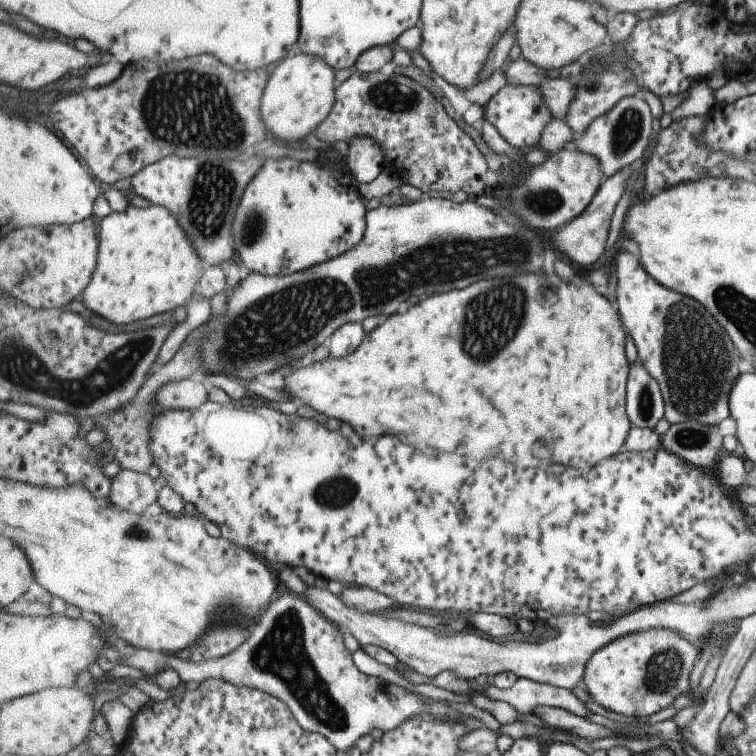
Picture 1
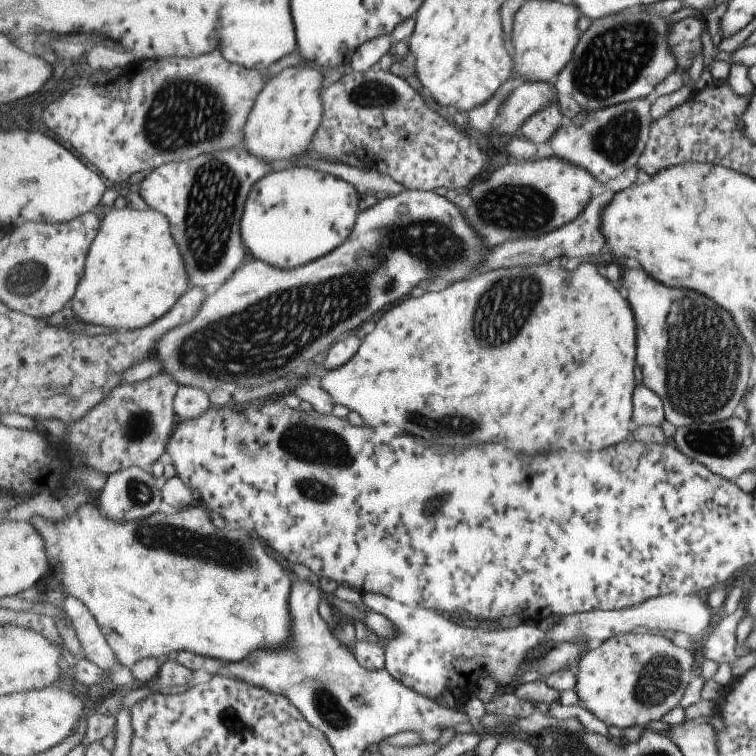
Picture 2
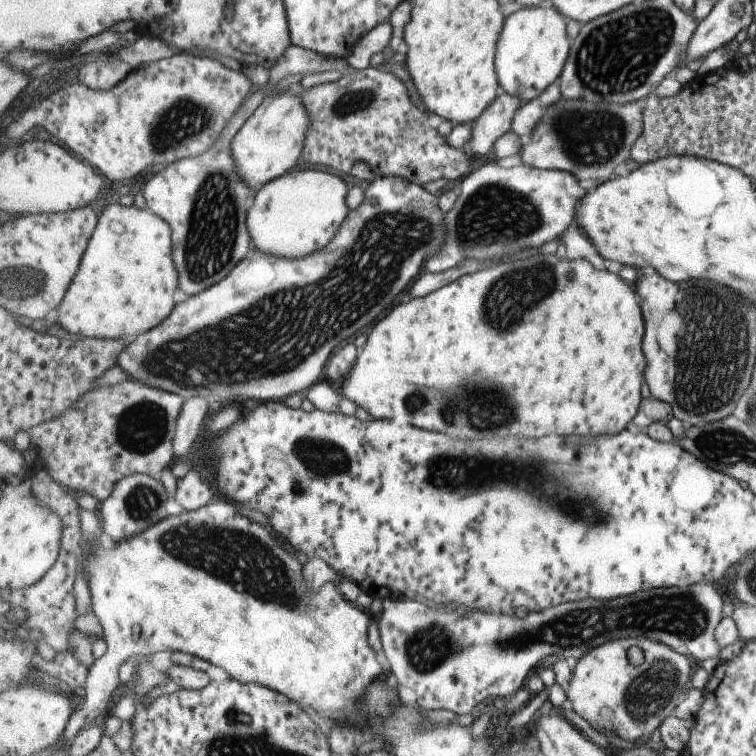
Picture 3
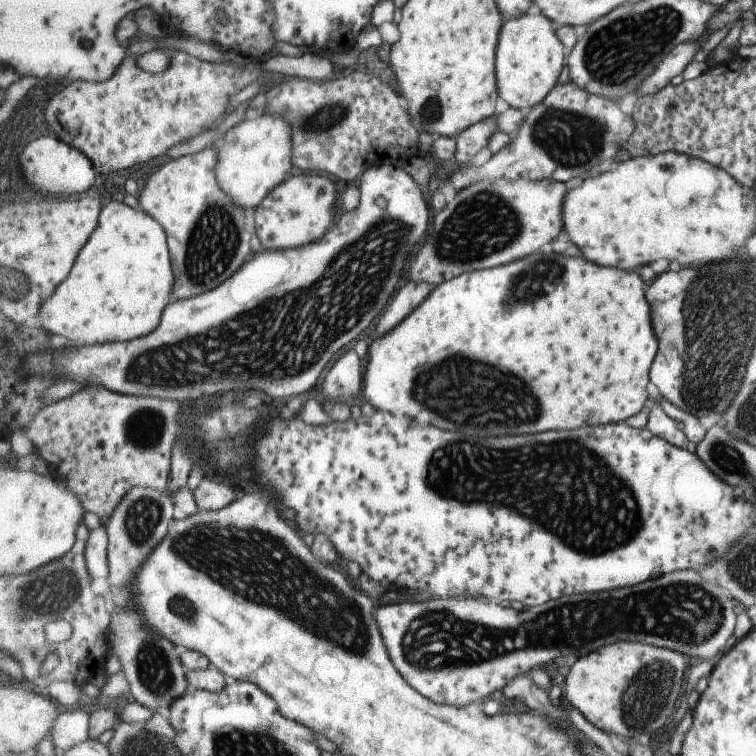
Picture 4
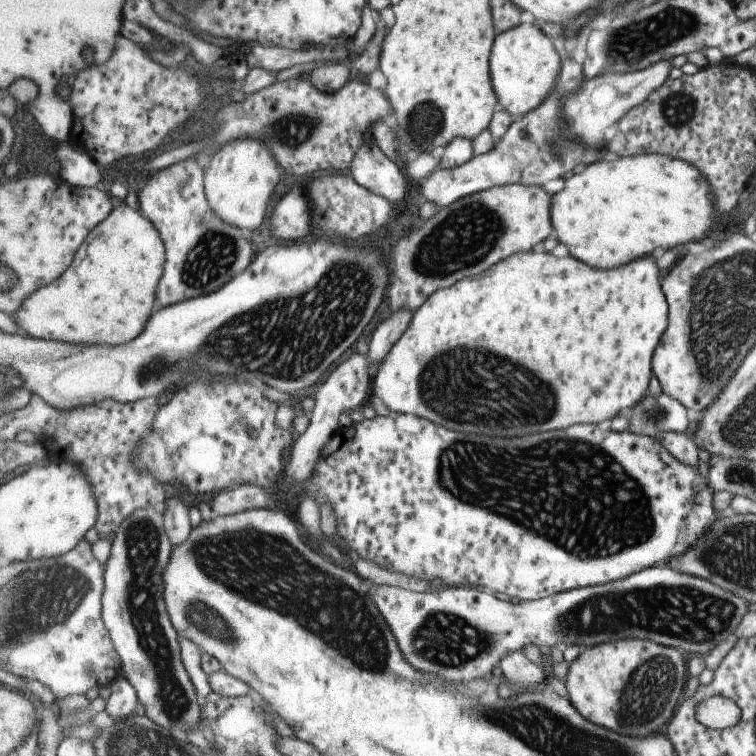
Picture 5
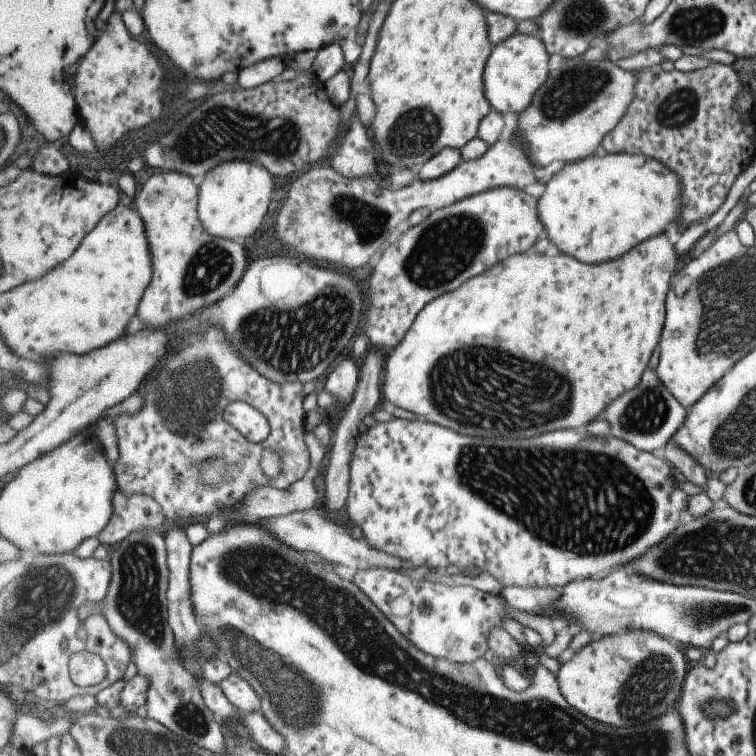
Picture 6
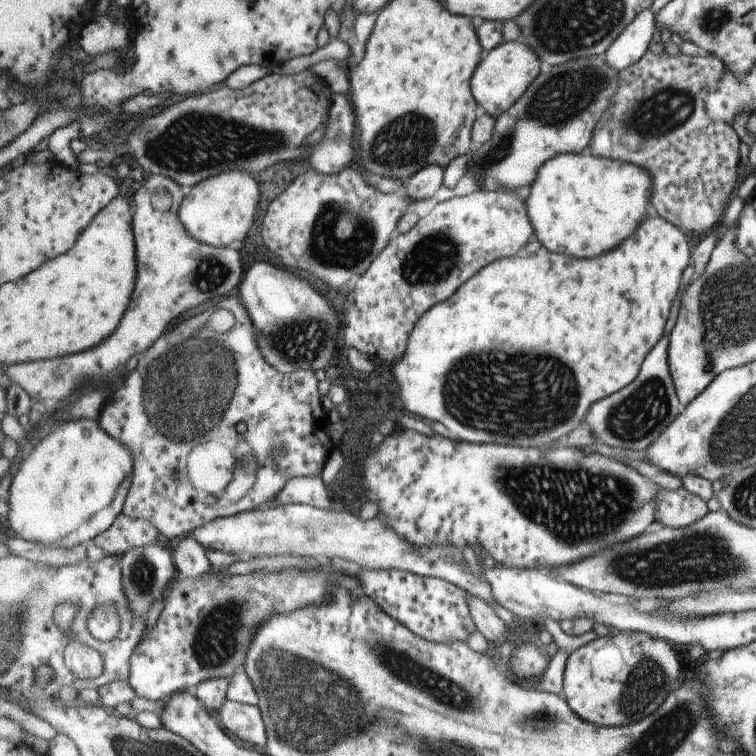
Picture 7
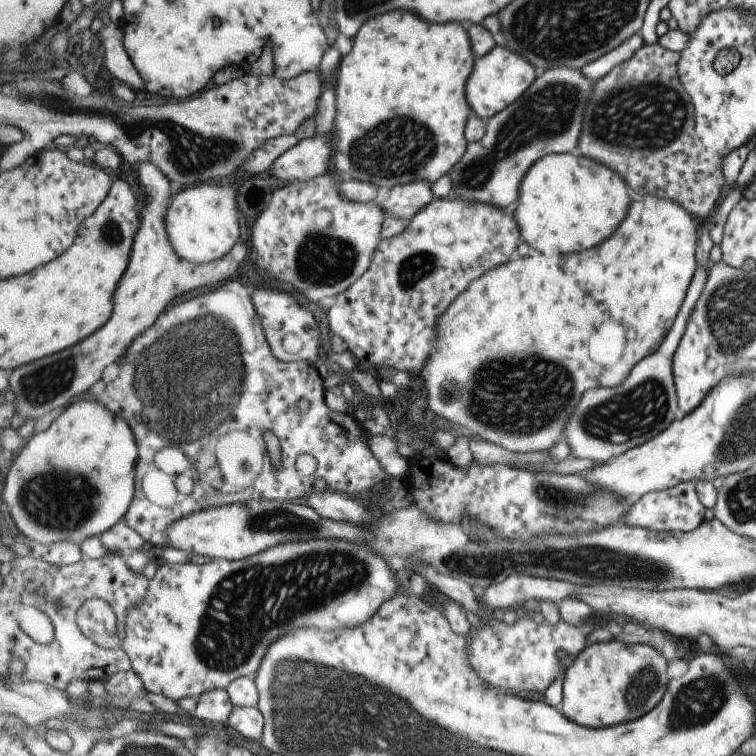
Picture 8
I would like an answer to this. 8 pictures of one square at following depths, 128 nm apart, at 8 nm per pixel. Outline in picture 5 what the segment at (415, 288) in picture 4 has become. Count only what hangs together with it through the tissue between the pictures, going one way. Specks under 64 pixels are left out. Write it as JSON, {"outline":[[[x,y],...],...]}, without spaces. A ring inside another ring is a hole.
{"outline":[[[399,310],[388,315],[374,330],[368,344],[367,357],[374,372],[383,364],[383,358],[387,358],[387,354],[391,352],[393,345],[399,342],[414,317],[411,310]]]}

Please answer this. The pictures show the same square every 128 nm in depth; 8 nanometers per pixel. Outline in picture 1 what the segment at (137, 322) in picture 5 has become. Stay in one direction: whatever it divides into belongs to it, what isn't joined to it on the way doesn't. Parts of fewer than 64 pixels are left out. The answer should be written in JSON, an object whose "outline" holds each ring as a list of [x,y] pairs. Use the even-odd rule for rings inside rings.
{"outline":[[[157,204],[149,208],[129,205],[123,212],[102,218],[97,274],[81,295],[87,309],[108,321],[127,324],[177,310],[191,300],[203,278],[205,262],[171,212]]]}

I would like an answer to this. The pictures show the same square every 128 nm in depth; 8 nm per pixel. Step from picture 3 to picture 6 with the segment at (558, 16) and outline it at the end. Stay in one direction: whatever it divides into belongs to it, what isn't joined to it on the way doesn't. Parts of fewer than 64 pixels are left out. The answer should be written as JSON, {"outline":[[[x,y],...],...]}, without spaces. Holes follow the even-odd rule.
{"outline":[[[515,33],[494,47],[485,69],[485,94],[495,111],[501,114],[521,114],[536,100],[541,86],[549,80],[549,57],[545,42],[537,35]]]}

